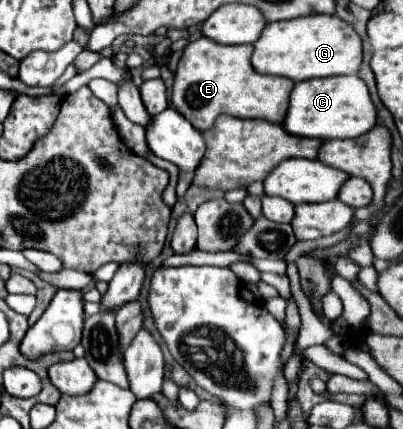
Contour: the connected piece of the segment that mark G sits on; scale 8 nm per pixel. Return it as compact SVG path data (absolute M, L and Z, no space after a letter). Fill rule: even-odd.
M315 16L295 18L283 22L271 22L263 28L259 40L253 44L251 64L259 74L273 74L291 78L293 82L355 74L361 66L361 38L337 16Z

